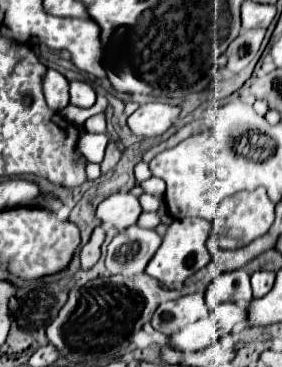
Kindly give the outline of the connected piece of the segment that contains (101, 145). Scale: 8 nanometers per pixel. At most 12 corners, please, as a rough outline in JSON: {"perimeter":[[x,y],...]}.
{"perimeter":[[83,133],[79,151],[89,163],[101,163],[105,133]]}

